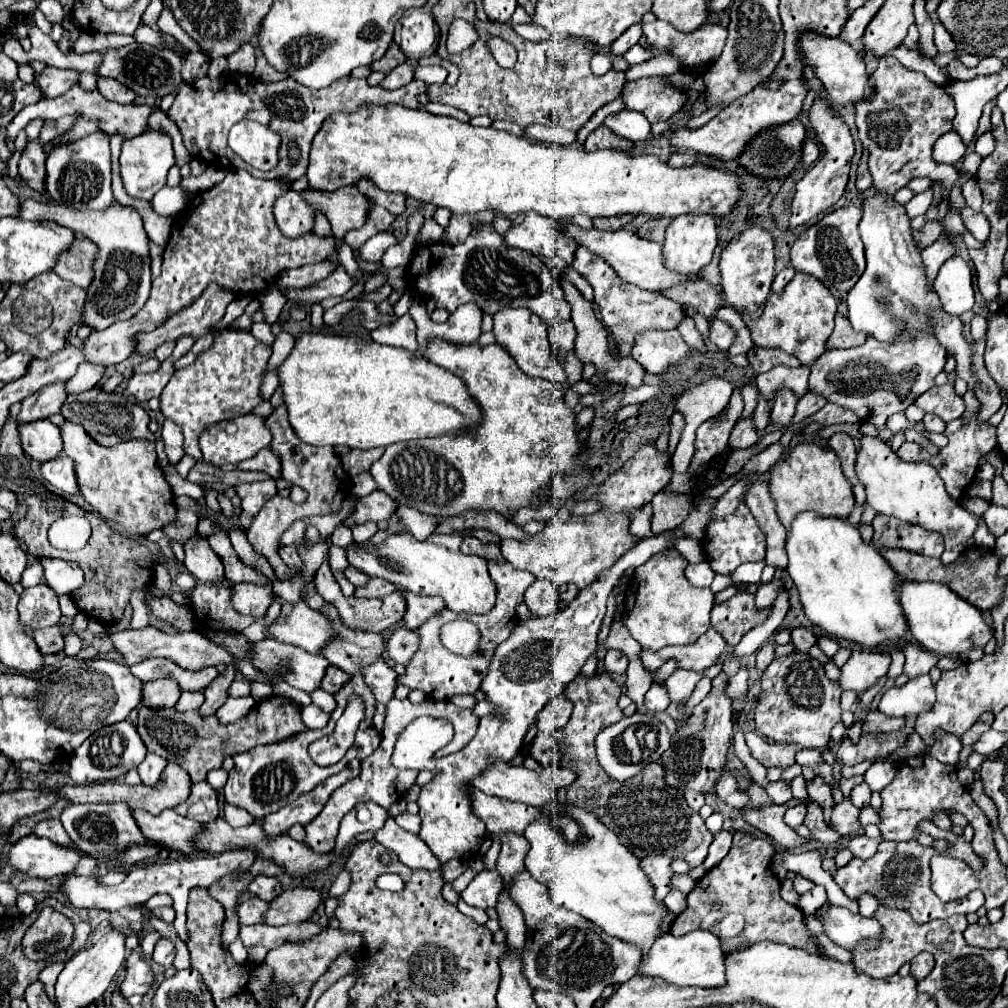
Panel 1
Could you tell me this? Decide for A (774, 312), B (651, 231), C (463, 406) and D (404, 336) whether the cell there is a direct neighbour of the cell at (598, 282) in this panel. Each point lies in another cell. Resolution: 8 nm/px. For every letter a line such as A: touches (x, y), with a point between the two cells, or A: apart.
A: apart
B: apart
C: apart
D: apart

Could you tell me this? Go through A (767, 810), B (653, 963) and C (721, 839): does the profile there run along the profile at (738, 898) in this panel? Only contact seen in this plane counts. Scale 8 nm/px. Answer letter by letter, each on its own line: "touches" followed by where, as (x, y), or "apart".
A: touches (769, 838)
B: touches (701, 929)
C: touches (725, 856)

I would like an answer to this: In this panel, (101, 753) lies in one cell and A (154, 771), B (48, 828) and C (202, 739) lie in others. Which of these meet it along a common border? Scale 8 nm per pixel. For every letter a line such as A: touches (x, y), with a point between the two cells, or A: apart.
A: touches (142, 761)
B: apart
C: touches (141, 738)

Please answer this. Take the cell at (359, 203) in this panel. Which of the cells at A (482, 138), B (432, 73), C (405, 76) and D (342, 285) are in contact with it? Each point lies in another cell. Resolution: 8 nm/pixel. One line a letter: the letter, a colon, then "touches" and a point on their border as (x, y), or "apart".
A: touches (331, 190)
B: apart
C: apart
D: apart

